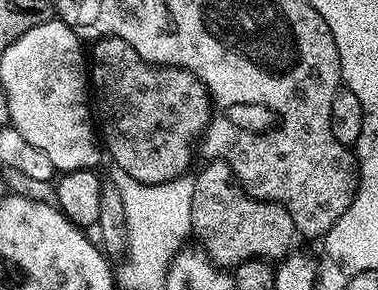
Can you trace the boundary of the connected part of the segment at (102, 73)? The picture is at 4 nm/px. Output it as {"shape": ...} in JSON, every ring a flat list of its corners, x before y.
{"shape":[[101,39,92,47,95,48,89,51,89,87,97,104,101,143,106,154,107,151,111,154,116,168,142,183,164,183,184,174,191,163,191,145,194,141,196,144,197,138,212,122,213,104,206,85,182,67,160,67,146,63,133,45,120,39]]}

